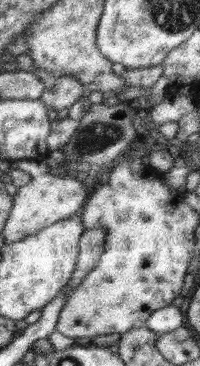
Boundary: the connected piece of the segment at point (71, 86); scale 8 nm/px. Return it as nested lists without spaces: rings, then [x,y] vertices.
[[[40,68],[34,73],[45,85],[41,100],[48,108],[70,108],[84,93],[83,85],[72,76],[57,76]]]

